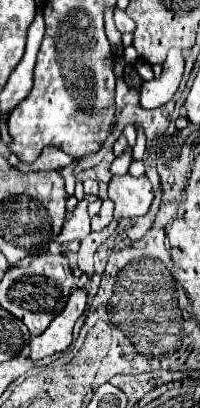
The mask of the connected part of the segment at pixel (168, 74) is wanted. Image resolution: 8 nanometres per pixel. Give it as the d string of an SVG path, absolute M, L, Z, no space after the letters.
M178 48L170 50L168 58L166 58L166 62L162 66L164 68L162 68L160 78L144 82L142 88L140 88L140 106L146 108L146 110L164 106L176 94L178 84L182 80L182 72L184 72L182 52Z

